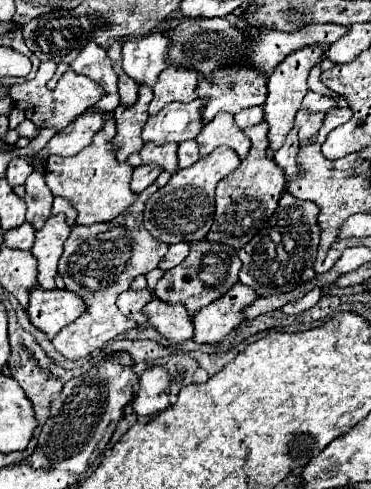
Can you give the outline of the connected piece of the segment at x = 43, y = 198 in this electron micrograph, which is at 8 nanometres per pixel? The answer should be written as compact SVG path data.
M33 170L25 182L27 188L27 196L25 196L25 204L27 204L27 222L39 230L43 228L43 224L47 222L47 218L51 216L51 204L53 204L53 194L47 188L43 174Z

